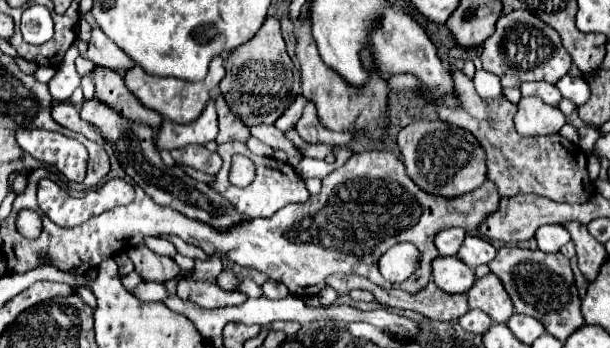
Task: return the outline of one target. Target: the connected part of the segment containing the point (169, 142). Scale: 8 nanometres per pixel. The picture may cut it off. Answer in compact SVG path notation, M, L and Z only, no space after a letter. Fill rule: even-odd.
M210 101L194 123L178 125L164 119L156 133L154 143L158 151L162 149L172 151L186 145L206 145L208 141L214 141L216 135L218 135L218 117L214 109L214 101Z

